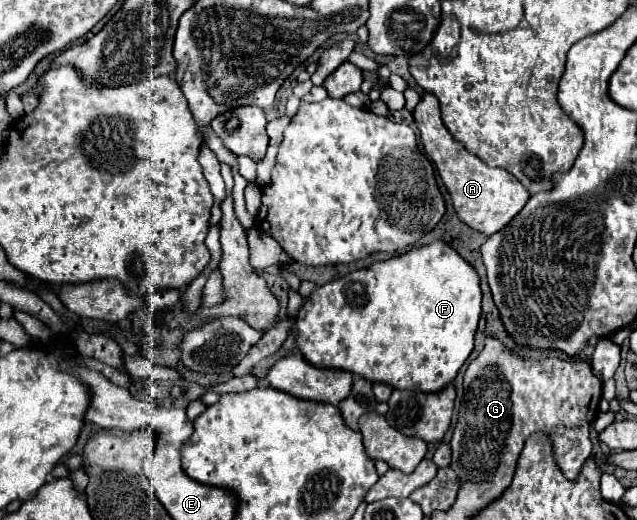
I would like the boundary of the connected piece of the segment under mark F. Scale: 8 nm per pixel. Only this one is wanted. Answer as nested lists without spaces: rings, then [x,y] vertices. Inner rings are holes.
[[[436,240],[318,286],[296,318],[296,344],[304,358],[316,366],[348,370],[392,388],[438,392],[456,378],[470,356],[480,314],[482,290],[478,272],[472,264],[466,264],[450,244]]]

